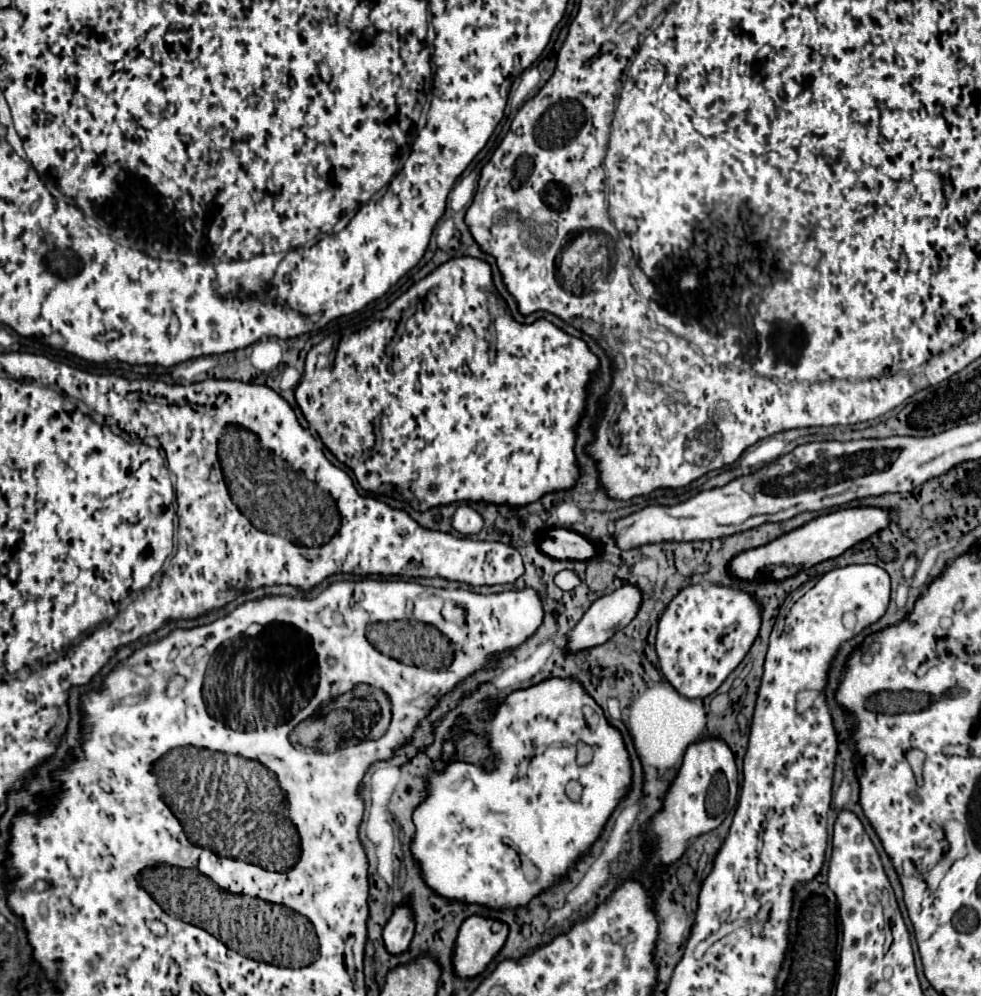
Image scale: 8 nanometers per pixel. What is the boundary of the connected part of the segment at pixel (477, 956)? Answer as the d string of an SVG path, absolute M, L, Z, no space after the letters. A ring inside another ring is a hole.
M469 917L463 921L453 953L453 969L457 977L473 979L497 957L505 945L509 927L505 923L497 923L495 931L493 923L495 921L483 917Z

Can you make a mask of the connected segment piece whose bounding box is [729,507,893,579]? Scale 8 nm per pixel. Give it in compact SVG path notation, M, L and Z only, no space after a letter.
M851 507L851 509L839 509L839 511L833 511L827 515L819 515L819 517L811 519L807 525L803 525L791 533L785 533L763 547L739 553L731 561L729 571L731 571L731 575L741 577L741 579L755 579L759 573L769 573L773 579L785 579L803 569L813 567L821 561L843 555L853 545L887 529L891 521L893 521L891 509L881 509L881 507Z

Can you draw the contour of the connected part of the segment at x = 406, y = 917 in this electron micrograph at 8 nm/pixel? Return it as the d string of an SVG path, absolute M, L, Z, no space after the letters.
M395 907L391 919L383 927L383 941L385 941L387 953L401 955L403 951L407 951L413 939L413 929L415 929L415 923L409 907Z

